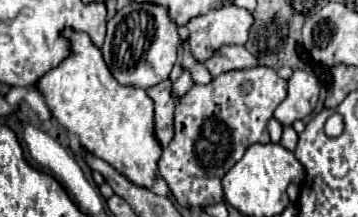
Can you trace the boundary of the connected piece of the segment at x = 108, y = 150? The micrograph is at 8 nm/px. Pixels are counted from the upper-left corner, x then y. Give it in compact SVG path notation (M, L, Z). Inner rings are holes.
M65 30L71 42L71 56L49 70L37 84L55 120L73 132L81 146L109 162L133 184L151 188L157 178L157 160L161 160L161 142L153 136L153 100L143 88L125 88L113 80L101 50L83 32Z

